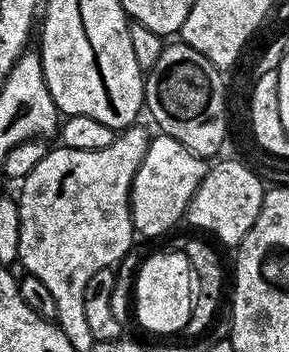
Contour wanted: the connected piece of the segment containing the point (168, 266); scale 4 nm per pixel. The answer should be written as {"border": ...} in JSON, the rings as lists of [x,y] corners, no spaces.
{"border":[[[186,252],[155,253],[143,261],[139,274],[135,277],[135,317],[151,333],[183,333],[187,321],[191,317],[191,302],[193,300],[193,278],[191,264]]]}

